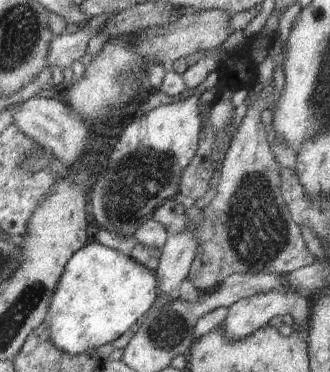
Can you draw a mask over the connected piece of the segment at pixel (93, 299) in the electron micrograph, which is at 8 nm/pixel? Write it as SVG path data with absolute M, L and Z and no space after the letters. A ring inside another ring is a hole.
M88 242L66 263L49 304L51 341L62 352L77 355L122 336L159 303L157 274L132 257Z

